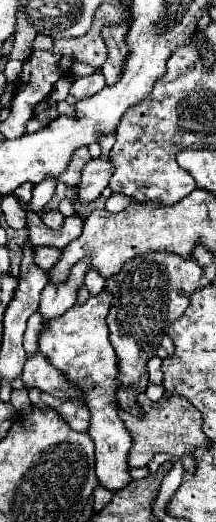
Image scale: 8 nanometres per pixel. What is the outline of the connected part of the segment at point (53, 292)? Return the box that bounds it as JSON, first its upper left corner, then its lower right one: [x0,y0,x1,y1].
[38,263,86,325]

